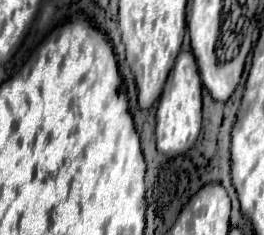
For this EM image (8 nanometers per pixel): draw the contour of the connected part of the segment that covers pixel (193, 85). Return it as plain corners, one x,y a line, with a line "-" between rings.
181,52
177,56
177,62
167,78
167,84
163,88
163,94
157,104
157,150
169,156
185,154
193,148
197,142
197,136
201,132
201,78
197,70
195,56
191,52

